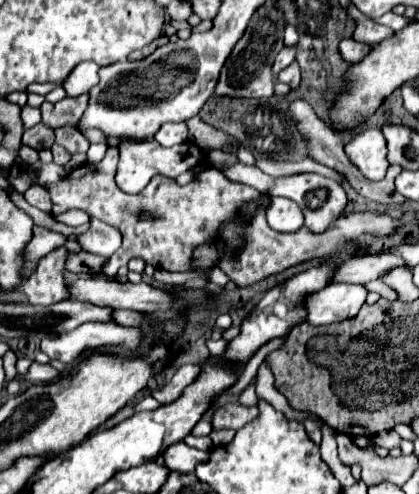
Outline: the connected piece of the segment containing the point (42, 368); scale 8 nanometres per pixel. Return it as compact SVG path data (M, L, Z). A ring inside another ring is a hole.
M32 362L28 372L24 374L26 382L50 382L56 378L58 378L58 370L54 370L48 364L38 364L38 362Z

